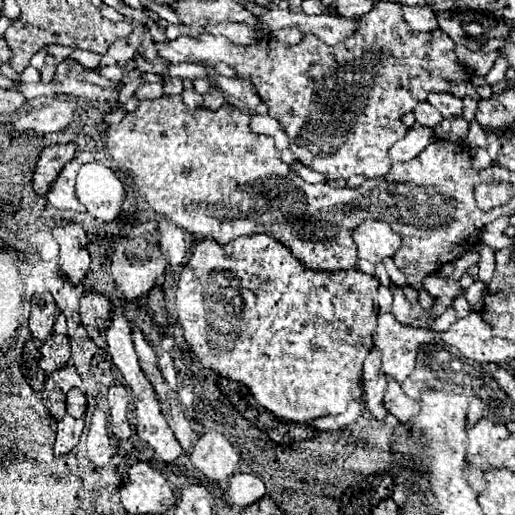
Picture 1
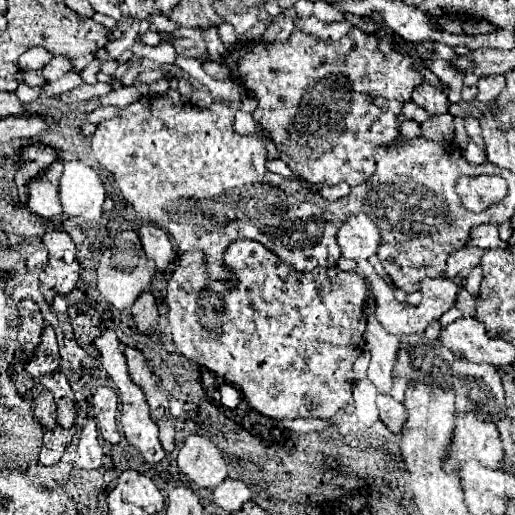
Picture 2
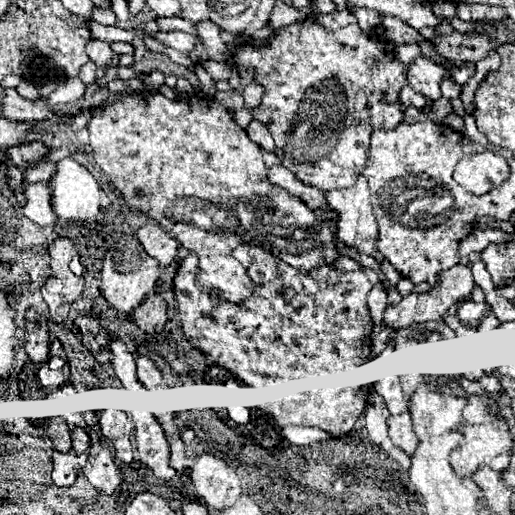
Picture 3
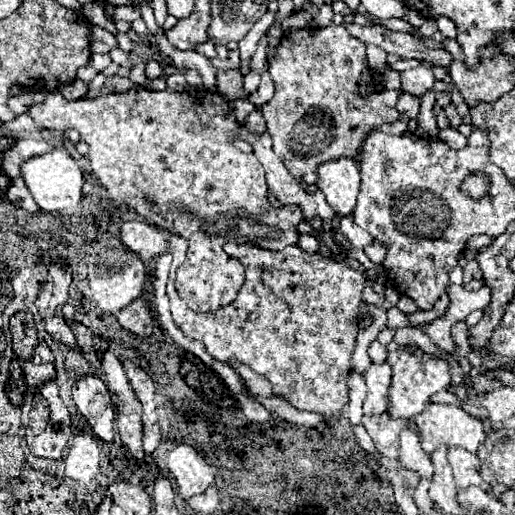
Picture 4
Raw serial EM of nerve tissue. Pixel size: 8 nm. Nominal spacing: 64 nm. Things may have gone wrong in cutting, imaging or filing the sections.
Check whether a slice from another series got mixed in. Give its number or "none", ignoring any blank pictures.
none

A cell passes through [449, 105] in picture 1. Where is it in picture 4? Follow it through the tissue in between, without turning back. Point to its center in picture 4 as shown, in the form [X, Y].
[417, 81]

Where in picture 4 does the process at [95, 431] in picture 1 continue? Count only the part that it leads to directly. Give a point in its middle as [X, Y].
[84, 460]

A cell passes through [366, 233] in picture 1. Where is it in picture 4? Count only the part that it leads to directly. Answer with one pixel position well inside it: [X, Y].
[339, 178]

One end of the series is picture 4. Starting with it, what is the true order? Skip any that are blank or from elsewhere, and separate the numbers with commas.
4, 3, 2, 1

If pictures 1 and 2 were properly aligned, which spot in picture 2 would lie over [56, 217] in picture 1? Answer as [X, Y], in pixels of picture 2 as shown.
[45, 220]

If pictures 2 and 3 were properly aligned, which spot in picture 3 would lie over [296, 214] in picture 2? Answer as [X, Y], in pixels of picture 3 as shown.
[301, 218]

